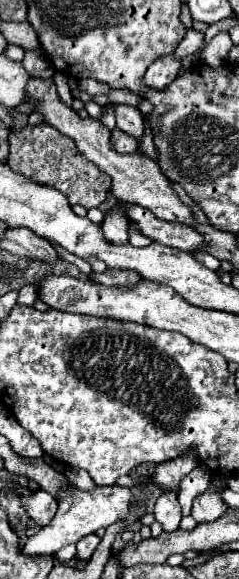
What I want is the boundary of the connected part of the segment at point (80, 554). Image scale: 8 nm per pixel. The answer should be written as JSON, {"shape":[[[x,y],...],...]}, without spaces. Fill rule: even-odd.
{"shape":[[[91,533],[91,535],[85,535],[79,543],[77,543],[77,559],[83,559],[83,561],[89,561],[89,557],[93,555],[93,551],[95,551],[95,547],[99,545],[99,537],[95,535],[95,533]]]}

